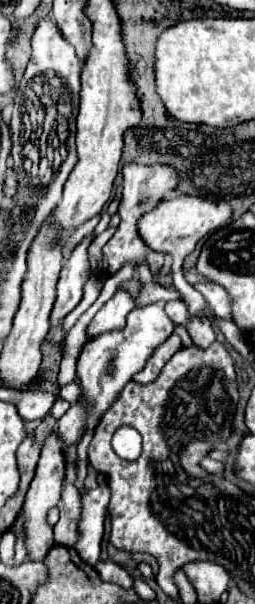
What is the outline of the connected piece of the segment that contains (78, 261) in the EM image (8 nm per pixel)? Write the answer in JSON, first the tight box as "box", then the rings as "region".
{"box":[50,234,92,326],"region":[[[92,234],[86,236],[72,252],[72,256],[64,262],[64,268],[60,272],[58,280],[58,296],[50,314],[50,326],[60,326],[62,320],[78,306],[82,298],[82,286],[86,284],[90,276],[90,264],[88,264],[88,246],[92,242]]]}

